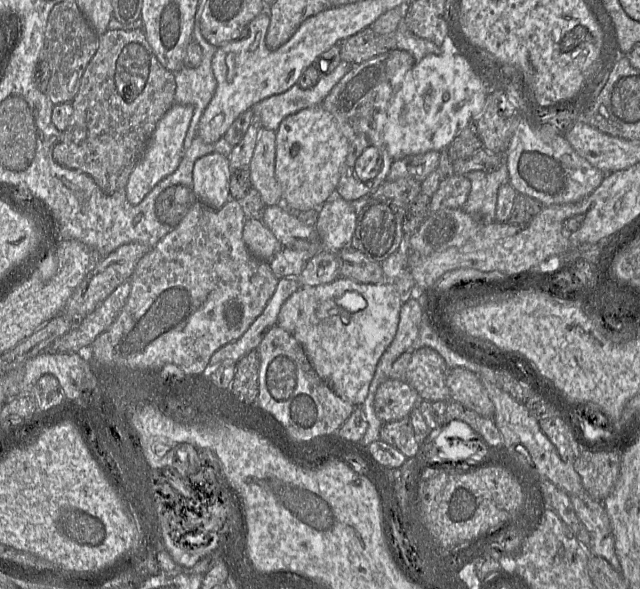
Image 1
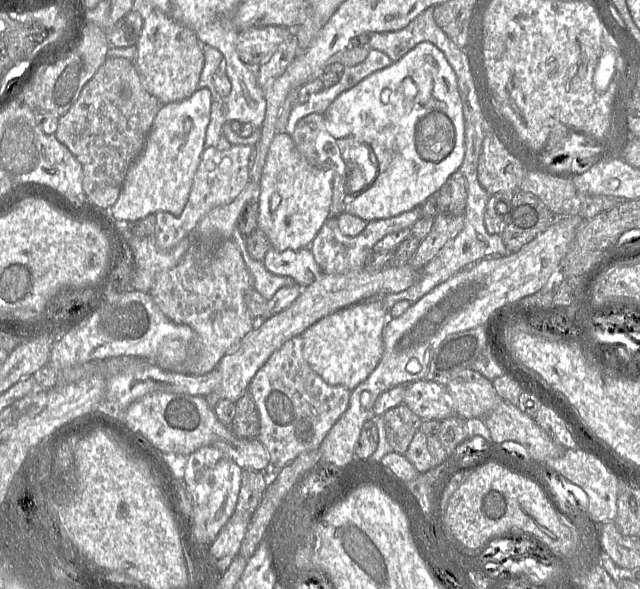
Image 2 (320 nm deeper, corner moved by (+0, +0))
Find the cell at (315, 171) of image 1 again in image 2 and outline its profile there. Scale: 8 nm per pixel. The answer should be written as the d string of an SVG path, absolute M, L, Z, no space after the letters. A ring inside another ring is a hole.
M277 131L267 154L266 163L261 176L260 188L258 191L257 228L263 231L264 234L267 236L270 243L270 247L278 251L284 251L287 249L298 250L301 248L309 248L310 244L312 243L317 233L320 231L325 221L330 217L330 206L331 206L331 199L332 199L332 180L333 180L332 169L322 169L322 168L311 165L297 150L291 135L288 135L285 132Z

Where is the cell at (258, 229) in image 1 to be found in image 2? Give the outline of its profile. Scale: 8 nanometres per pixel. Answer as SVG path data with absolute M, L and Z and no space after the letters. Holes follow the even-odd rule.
M270 247L263 263L272 274L290 276L302 288L312 284L322 273L309 248L278 251Z

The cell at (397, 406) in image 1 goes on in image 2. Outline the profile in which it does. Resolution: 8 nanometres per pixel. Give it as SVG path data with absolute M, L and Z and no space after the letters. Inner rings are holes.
M420 380L407 385L403 404L422 420L442 421L455 415L445 386L434 381Z

